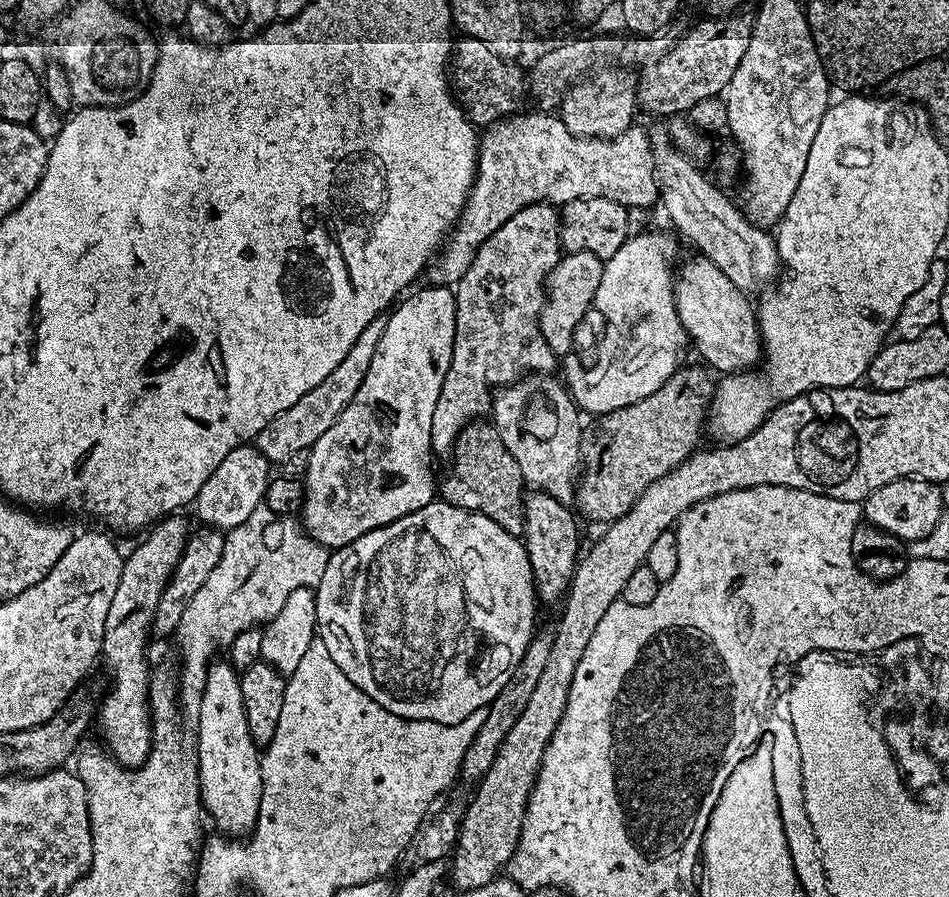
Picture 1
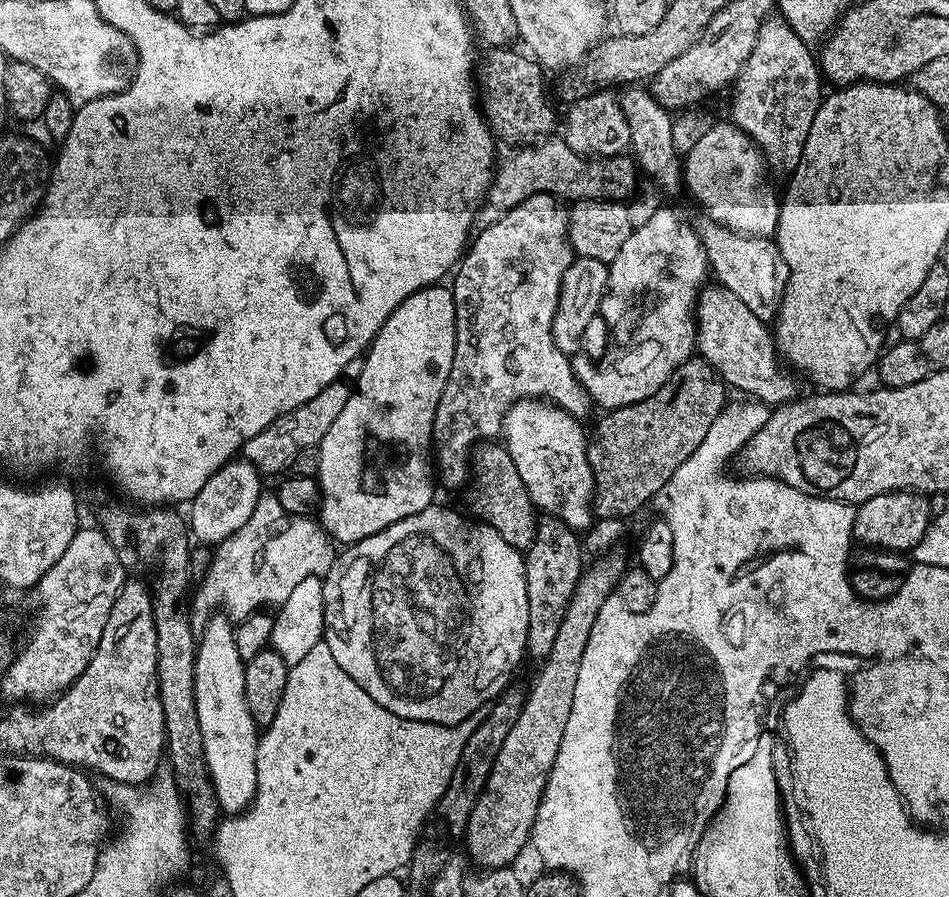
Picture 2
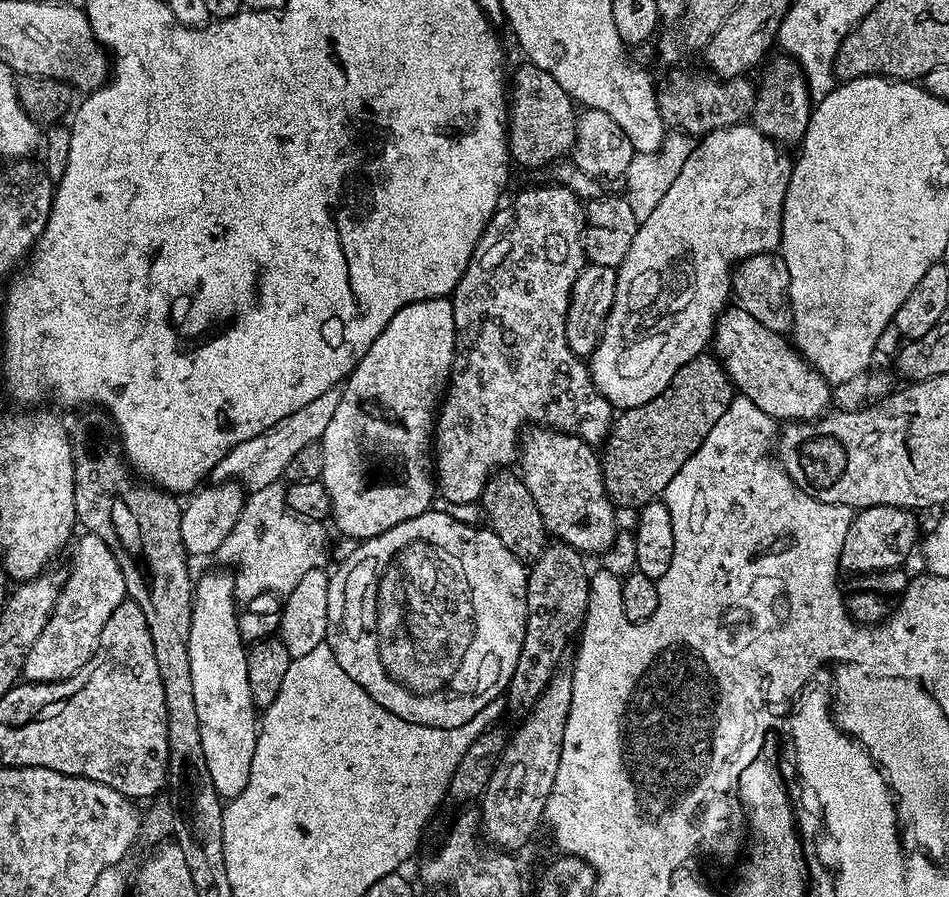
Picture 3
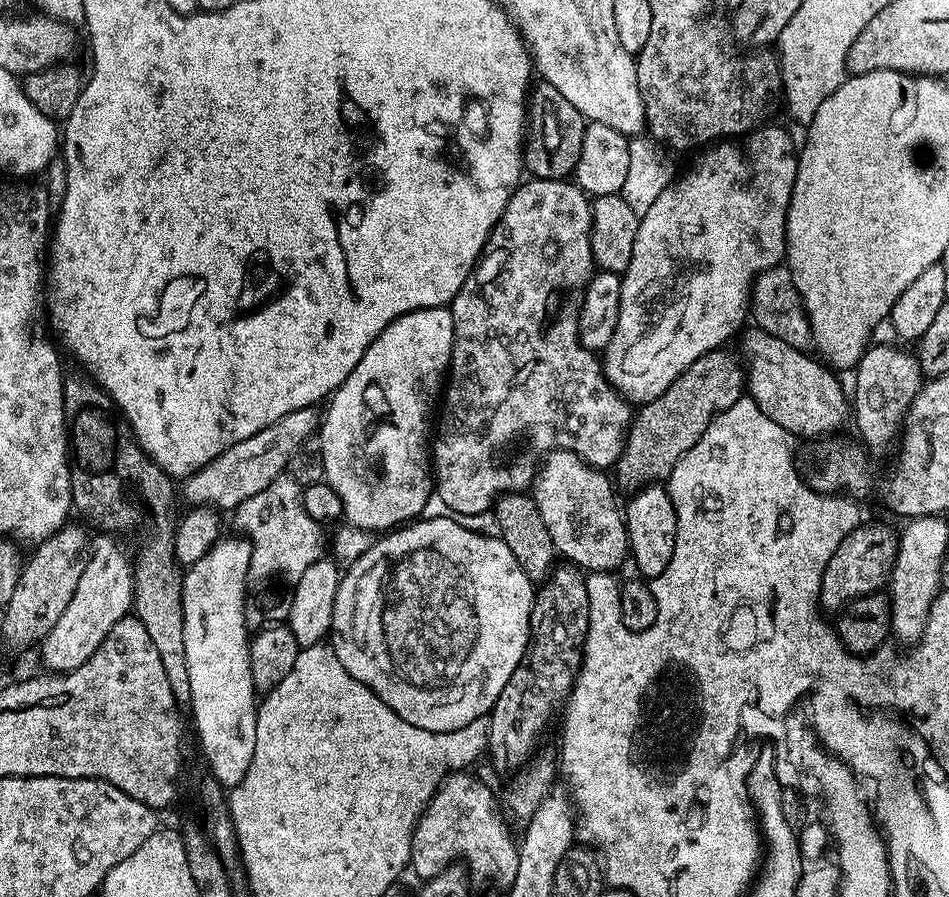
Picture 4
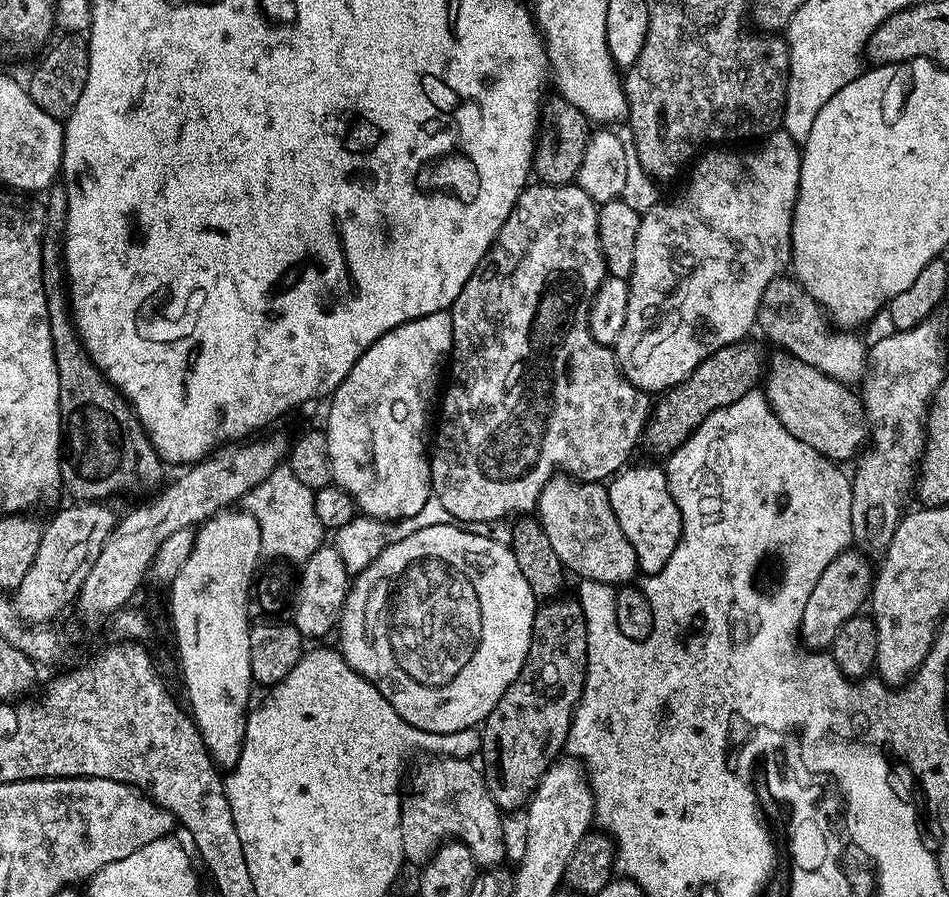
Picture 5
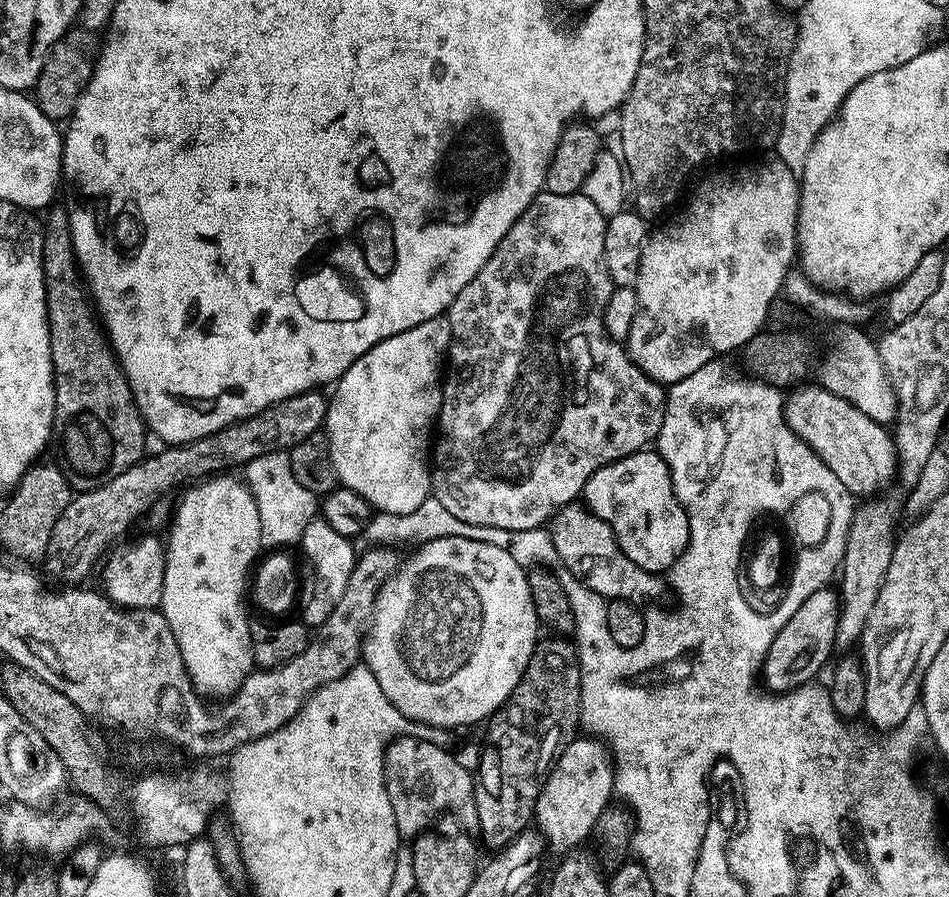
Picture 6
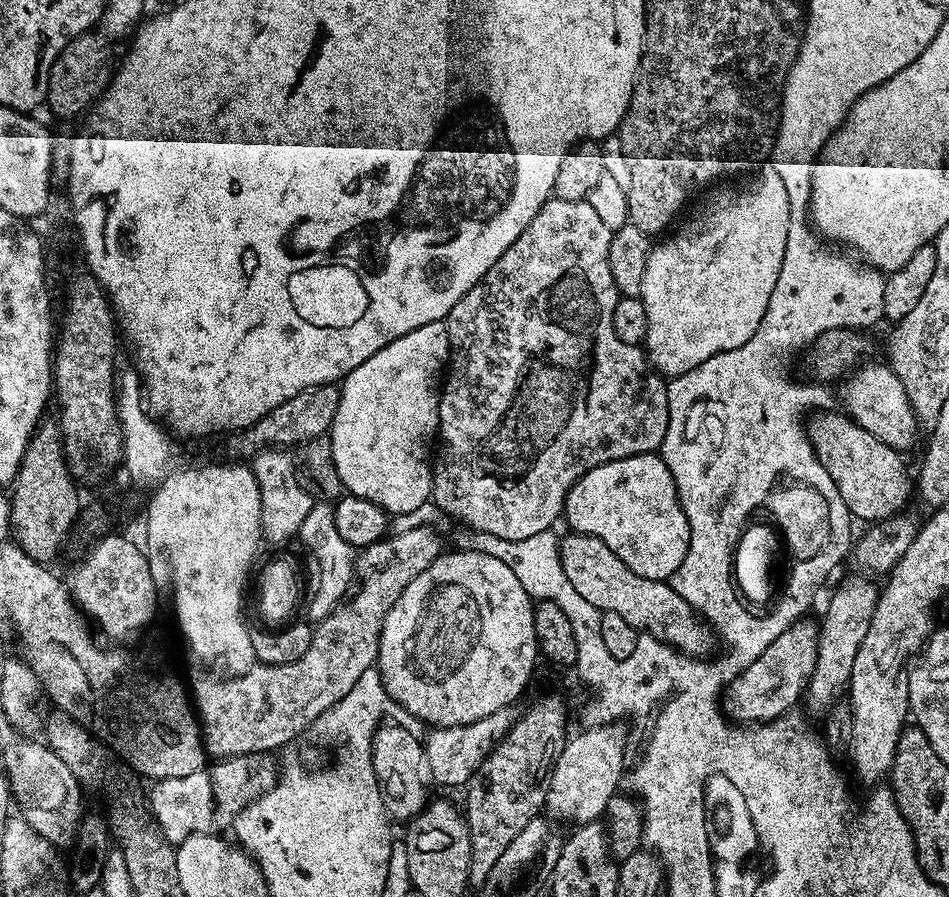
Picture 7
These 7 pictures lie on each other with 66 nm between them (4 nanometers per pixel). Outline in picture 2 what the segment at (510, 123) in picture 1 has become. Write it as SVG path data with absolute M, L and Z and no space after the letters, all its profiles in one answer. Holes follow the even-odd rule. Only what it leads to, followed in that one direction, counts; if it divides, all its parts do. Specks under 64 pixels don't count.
M545 138L531 146L520 146L509 152L512 153L504 161L501 159L495 165L492 182L488 185L486 193L486 203L478 213L481 225L491 224L502 212L509 212L534 194L559 196L568 202L577 200L624 202L632 196L630 194L636 188L638 165L628 154L609 156L606 162L601 162L599 159L580 156L574 150L570 150L570 146L563 138Z

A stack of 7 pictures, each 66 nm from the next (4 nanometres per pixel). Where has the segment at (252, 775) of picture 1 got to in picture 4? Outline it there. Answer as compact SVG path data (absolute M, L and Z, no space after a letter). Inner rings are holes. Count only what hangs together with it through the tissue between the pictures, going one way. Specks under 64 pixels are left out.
M236 536L229 540L220 538L204 557L191 564L183 573L182 586L186 670L190 670L192 699L190 711L196 719L196 732L212 771L209 772L211 779L228 790L242 782L250 768L258 707L258 693L250 674L250 630L244 621L252 541Z

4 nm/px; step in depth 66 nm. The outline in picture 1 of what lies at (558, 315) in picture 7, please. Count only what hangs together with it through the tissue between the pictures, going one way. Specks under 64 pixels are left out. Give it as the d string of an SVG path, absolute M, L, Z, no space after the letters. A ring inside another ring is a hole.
M531 204L510 222L502 222L490 238L474 254L470 270L462 274L454 286L456 294L456 325L454 326L454 350L450 358L450 370L446 370L446 382L442 382L442 394L434 405L434 418L430 422L432 451L437 457L451 457L458 434L465 426L487 417L492 411L494 390L514 384L529 374L552 374L557 370L558 357L546 346L540 329L540 311L548 276L562 255L560 246L560 214L551 204Z

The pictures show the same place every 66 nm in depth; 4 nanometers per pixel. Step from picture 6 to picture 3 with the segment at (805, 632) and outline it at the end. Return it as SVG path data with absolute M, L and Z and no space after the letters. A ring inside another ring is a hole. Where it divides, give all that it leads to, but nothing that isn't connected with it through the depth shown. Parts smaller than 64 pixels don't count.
M870 506L859 509L852 517L850 530L846 530L846 542L842 542L841 569L845 573L848 571L848 574L863 574L889 572L891 568L900 568L922 536L916 516L913 509L898 506Z

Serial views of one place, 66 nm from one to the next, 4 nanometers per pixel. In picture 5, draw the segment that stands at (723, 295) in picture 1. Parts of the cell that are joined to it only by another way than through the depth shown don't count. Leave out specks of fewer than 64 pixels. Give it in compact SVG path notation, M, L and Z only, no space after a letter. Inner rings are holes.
M780 350L775 354L776 357L773 355L767 361L762 391L778 422L782 422L798 442L806 442L806 446L827 460L844 462L840 460L848 460L852 455L855 457L868 440L863 399L857 393L855 396L849 385L822 374L822 370L794 358L790 353Z

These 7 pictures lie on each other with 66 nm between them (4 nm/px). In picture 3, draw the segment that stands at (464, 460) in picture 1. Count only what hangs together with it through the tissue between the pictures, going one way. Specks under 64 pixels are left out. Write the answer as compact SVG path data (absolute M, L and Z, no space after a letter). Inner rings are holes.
M501 470L489 476L486 486L480 494L479 507L484 507L488 515L487 527L495 536L502 538L502 546L514 554L514 558L531 562L539 558L550 543L550 533L544 527L544 519L526 490L523 479L515 471ZM513 472L513 473L512 473Z

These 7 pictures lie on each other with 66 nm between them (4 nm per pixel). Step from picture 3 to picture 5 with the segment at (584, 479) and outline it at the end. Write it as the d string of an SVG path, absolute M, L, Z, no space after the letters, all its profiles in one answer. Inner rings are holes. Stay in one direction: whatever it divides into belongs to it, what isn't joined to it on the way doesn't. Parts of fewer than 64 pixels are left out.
M557 474L544 483L538 505L538 519L546 538L550 538L550 546L554 546L554 554L558 554L561 564L569 573L572 572L580 580L593 580L613 586L624 586L638 576L634 546L626 542L622 534L622 526L618 526L618 518L614 518L614 510L608 501L608 490L603 483L577 480L567 474Z

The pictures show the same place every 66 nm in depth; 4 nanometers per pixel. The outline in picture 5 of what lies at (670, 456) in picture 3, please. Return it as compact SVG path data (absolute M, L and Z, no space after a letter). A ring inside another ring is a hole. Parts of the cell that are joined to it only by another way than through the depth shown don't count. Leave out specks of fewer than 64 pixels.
M745 338L738 343L732 343L730 346L724 346L715 351L710 358L704 359L686 379L663 393L657 399L648 424L644 429L643 447L646 446L652 453L661 456L661 458L667 457L671 455L674 449L684 444L686 438L714 409L730 405L731 402L736 402L742 398L742 395L755 391L765 375L768 353L766 354L767 347L761 341L758 343L752 339Z

